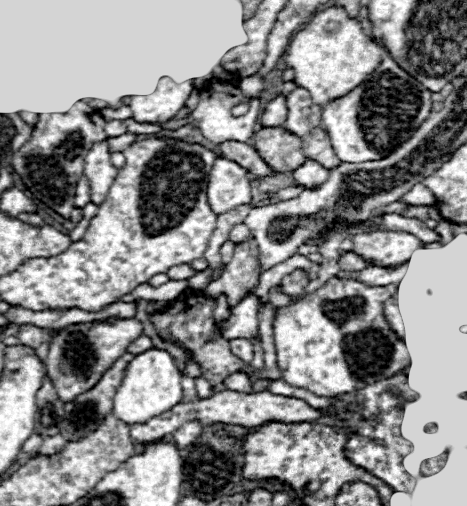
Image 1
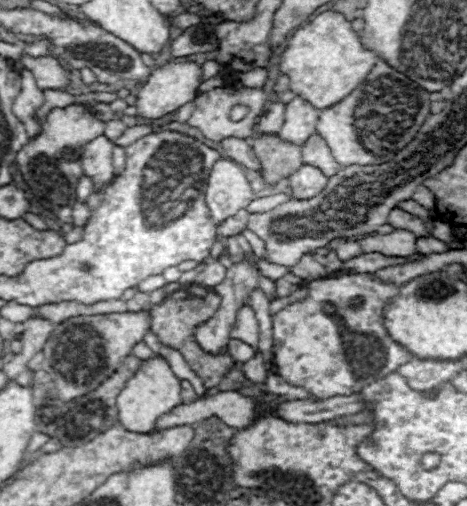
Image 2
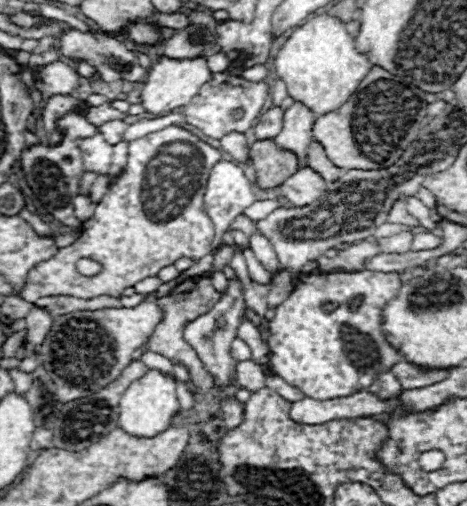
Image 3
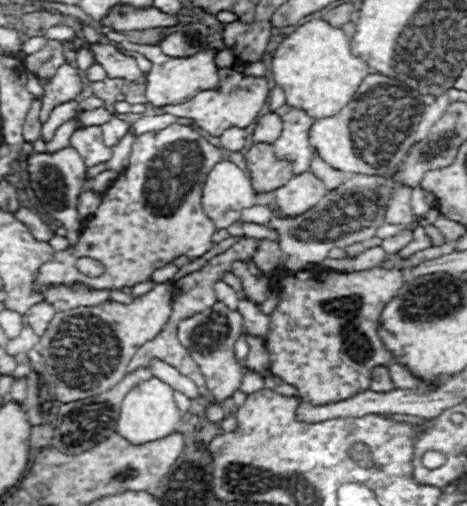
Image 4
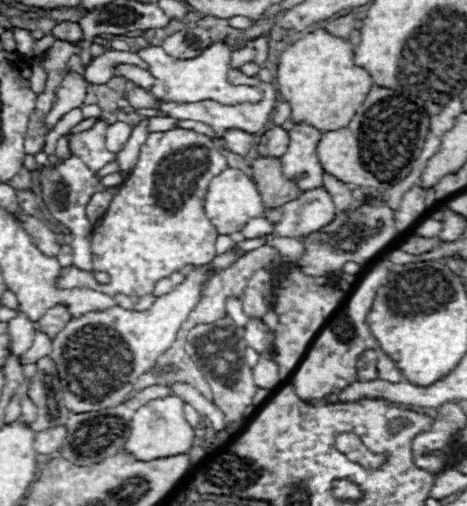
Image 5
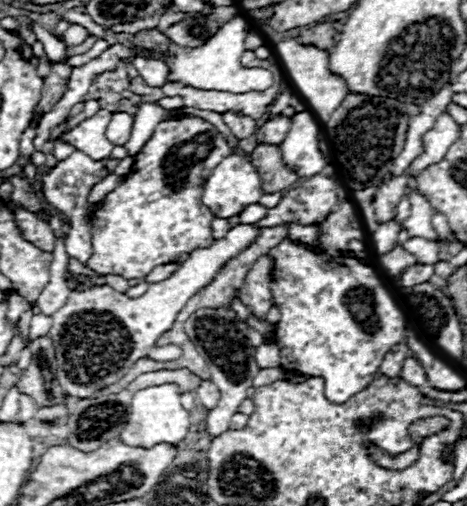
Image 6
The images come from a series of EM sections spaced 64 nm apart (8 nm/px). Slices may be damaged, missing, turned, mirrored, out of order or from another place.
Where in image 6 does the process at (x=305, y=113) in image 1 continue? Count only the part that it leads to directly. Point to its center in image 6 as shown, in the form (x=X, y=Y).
(x=300, y=149)

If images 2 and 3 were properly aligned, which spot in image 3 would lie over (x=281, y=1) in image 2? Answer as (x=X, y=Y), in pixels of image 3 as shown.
(x=281, y=1)

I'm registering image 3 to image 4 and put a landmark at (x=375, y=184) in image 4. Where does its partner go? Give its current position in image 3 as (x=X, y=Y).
(x=375, y=184)

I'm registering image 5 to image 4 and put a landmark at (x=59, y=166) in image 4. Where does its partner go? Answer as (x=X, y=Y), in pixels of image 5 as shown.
(x=65, y=172)

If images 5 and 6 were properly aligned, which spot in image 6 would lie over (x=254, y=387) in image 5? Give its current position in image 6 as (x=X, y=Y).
(x=256, y=368)

